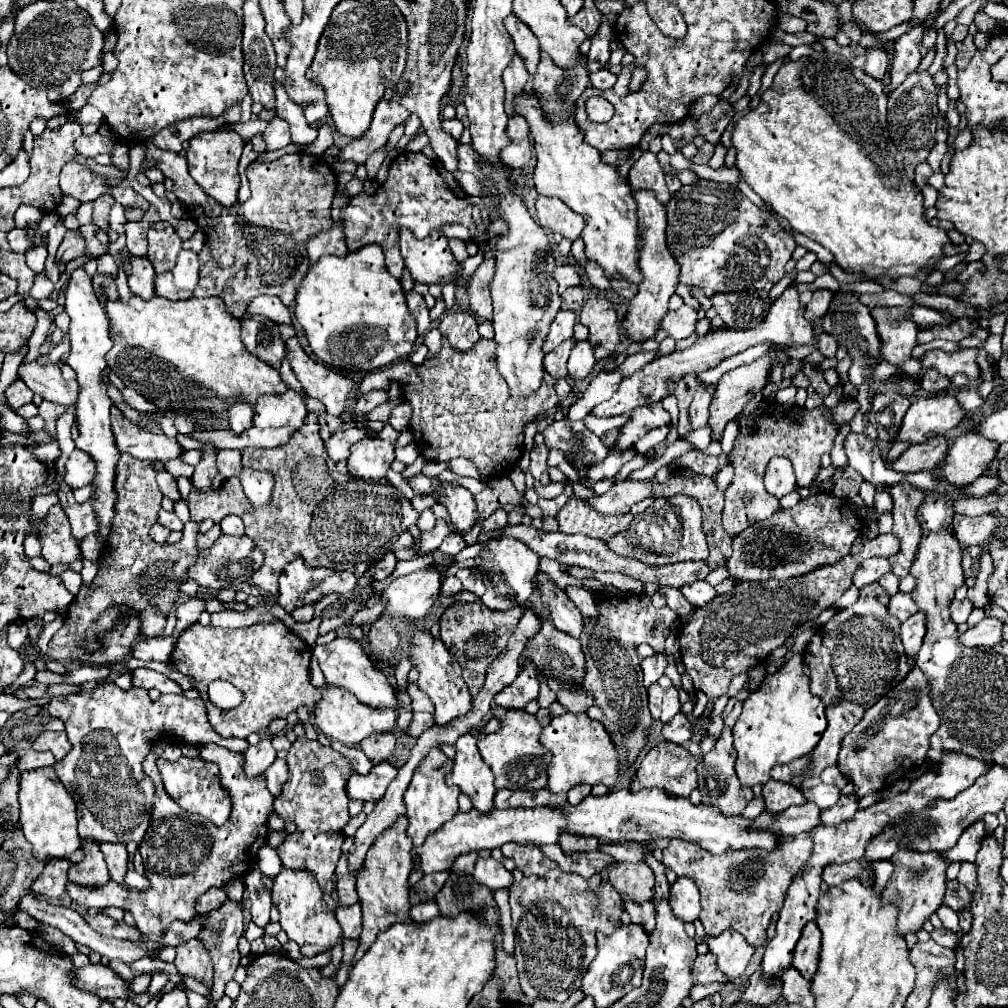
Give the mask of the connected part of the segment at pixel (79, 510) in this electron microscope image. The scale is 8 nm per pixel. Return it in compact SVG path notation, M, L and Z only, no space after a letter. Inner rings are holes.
M62 482L60 486L60 492L58 492L58 498L60 498L60 506L62 510L66 512L68 520L70 520L70 526L72 526L72 534L76 536L76 540L82 540L86 534L92 534L98 530L98 518L96 518L96 512L92 508L94 504L94 498L90 498L88 502L84 504L78 504L72 496L72 490L68 484Z

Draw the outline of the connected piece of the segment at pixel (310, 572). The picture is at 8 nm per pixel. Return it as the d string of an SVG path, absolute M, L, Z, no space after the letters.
M296 558L286 564L280 574L278 604L292 612L298 606L316 604L330 594L346 594L356 586L352 572L336 572L328 568L312 568L304 558Z

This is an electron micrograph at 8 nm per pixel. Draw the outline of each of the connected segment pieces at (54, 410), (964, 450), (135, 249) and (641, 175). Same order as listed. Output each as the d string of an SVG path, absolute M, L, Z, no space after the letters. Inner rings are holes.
M44 400L38 408L38 414L42 416L42 420L46 422L44 430L50 434L52 440L56 440L56 420L66 412L66 408L59 404L52 404L48 400Z
M968 430L950 446L940 476L952 484L972 484L994 460L998 448L998 442L980 436L976 430Z
M150 206L148 214L136 222L126 222L126 246L132 252L132 256L142 256L146 258L148 252L148 244L146 244L146 234L148 234L148 226L152 222L160 220L158 216L158 208Z
M644 152L638 158L638 162L630 168L628 182L630 182L632 190L640 190L640 188L654 190L656 198L662 204L668 204L670 198L672 198L670 192L668 192L668 186L666 186L666 174L662 172L654 152Z

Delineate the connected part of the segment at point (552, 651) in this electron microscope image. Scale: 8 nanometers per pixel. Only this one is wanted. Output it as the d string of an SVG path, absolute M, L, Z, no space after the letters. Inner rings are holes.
M546 620L542 624L542 630L532 638L532 642L528 642L522 658L530 658L536 664L536 668L540 672L540 680L550 686L550 690L556 694L558 702L568 712L586 712L594 704L592 694L588 694L582 686L584 674L586 674L586 658L584 658L580 640L556 630L552 626L552 620Z

